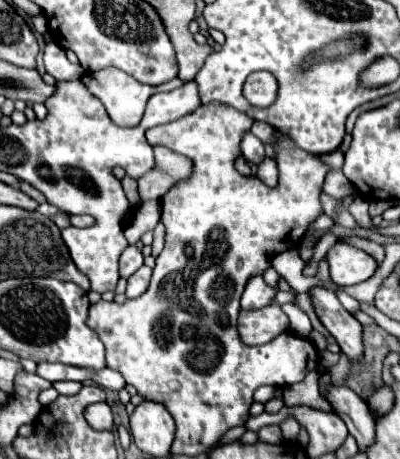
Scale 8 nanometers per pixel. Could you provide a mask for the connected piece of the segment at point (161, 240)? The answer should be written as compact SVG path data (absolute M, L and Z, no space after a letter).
M159 222L153 232L153 256L159 256L159 252L163 250L163 244L165 244L165 228Z

